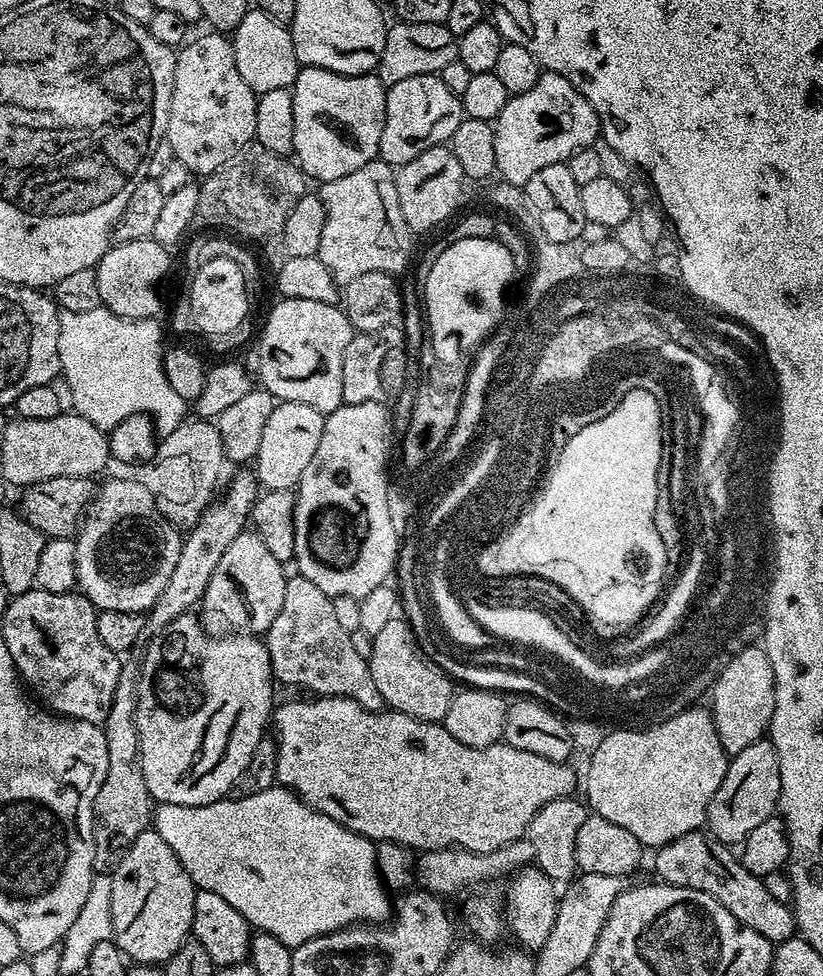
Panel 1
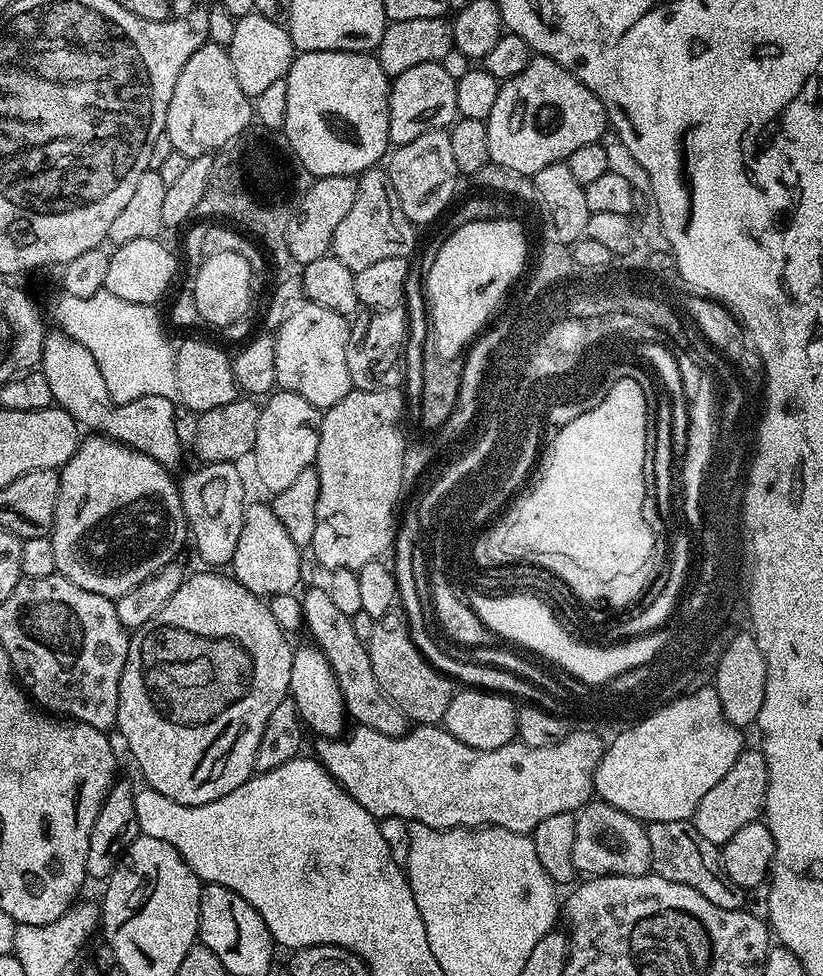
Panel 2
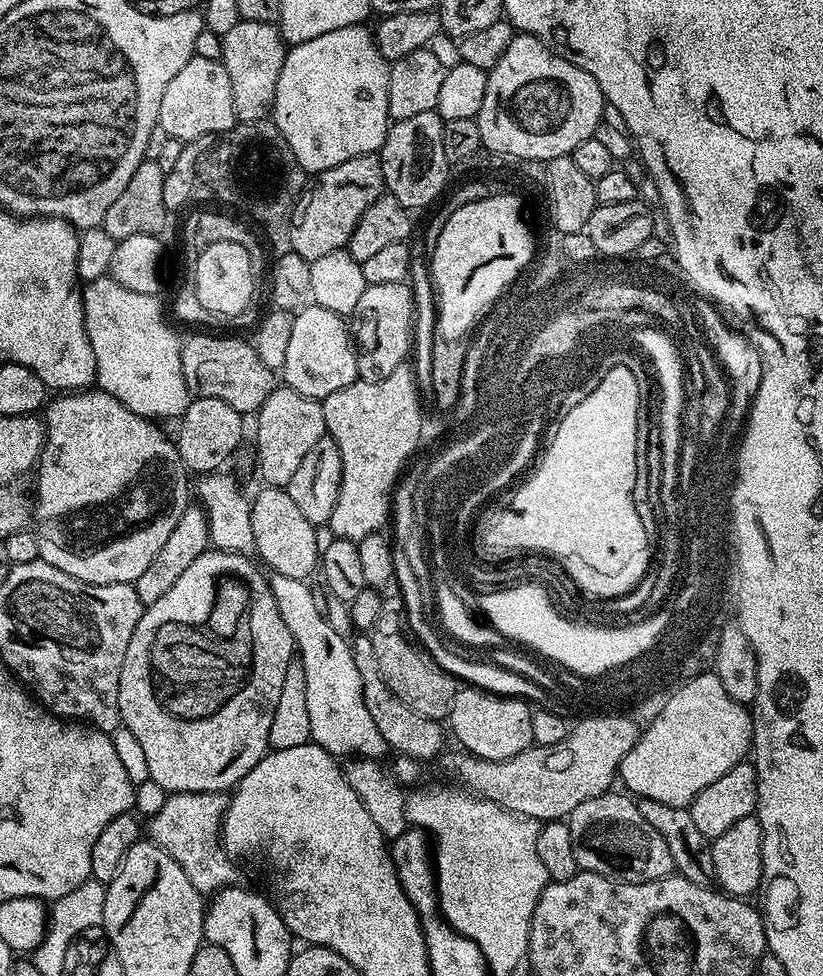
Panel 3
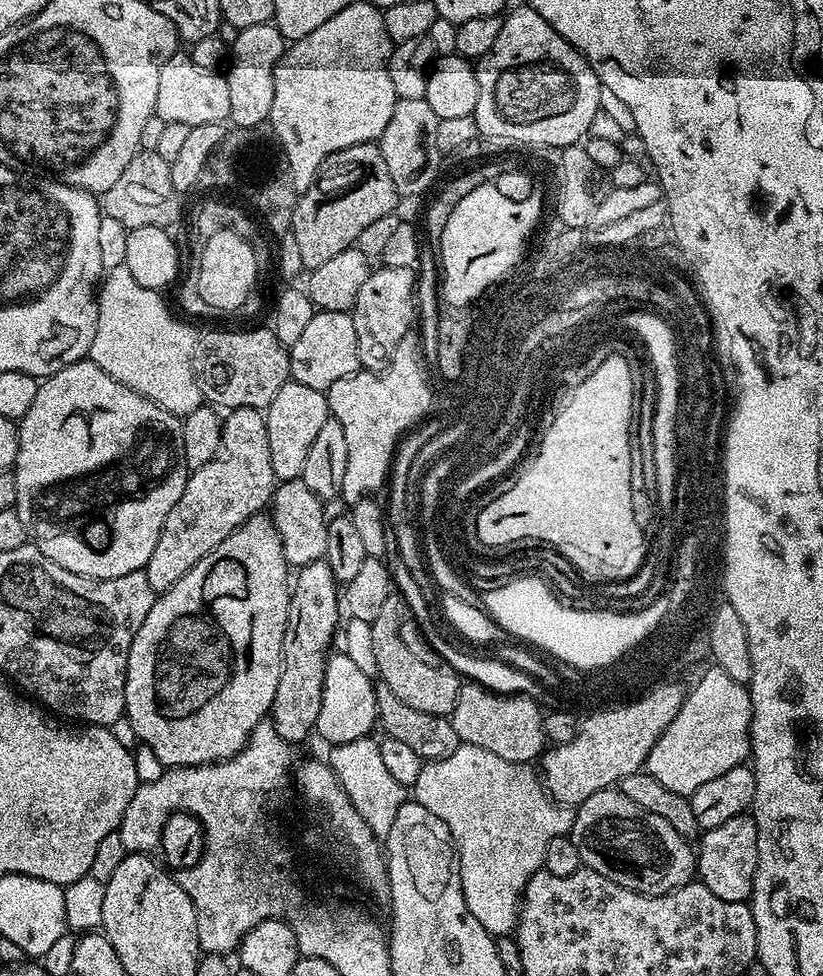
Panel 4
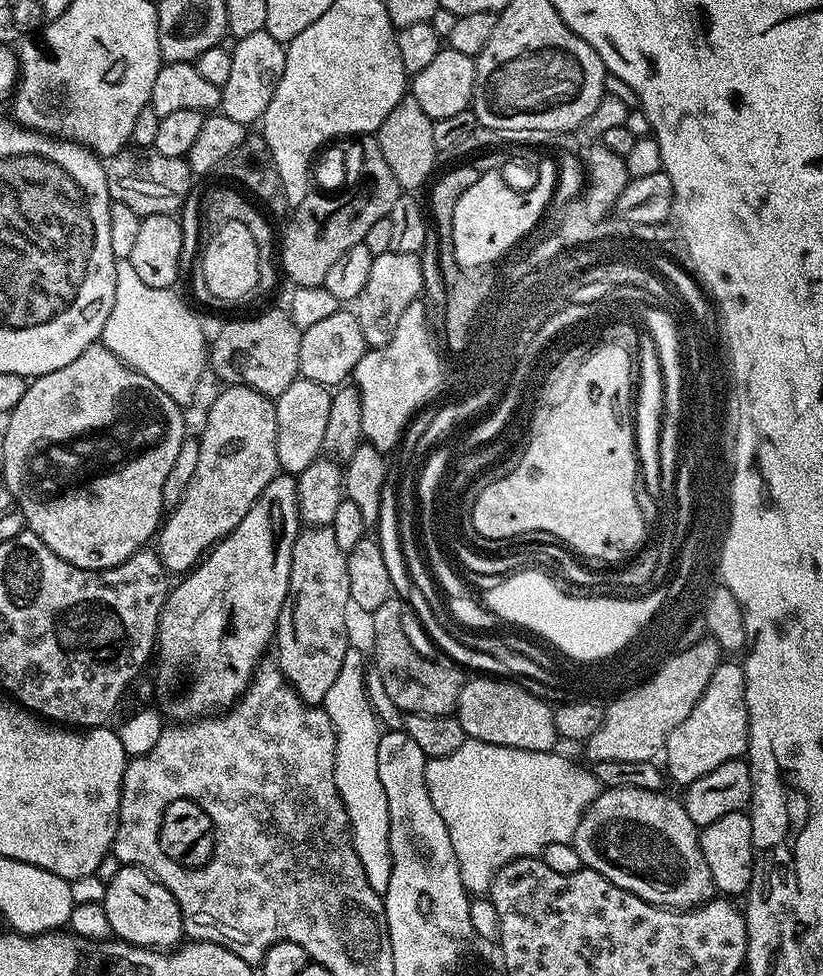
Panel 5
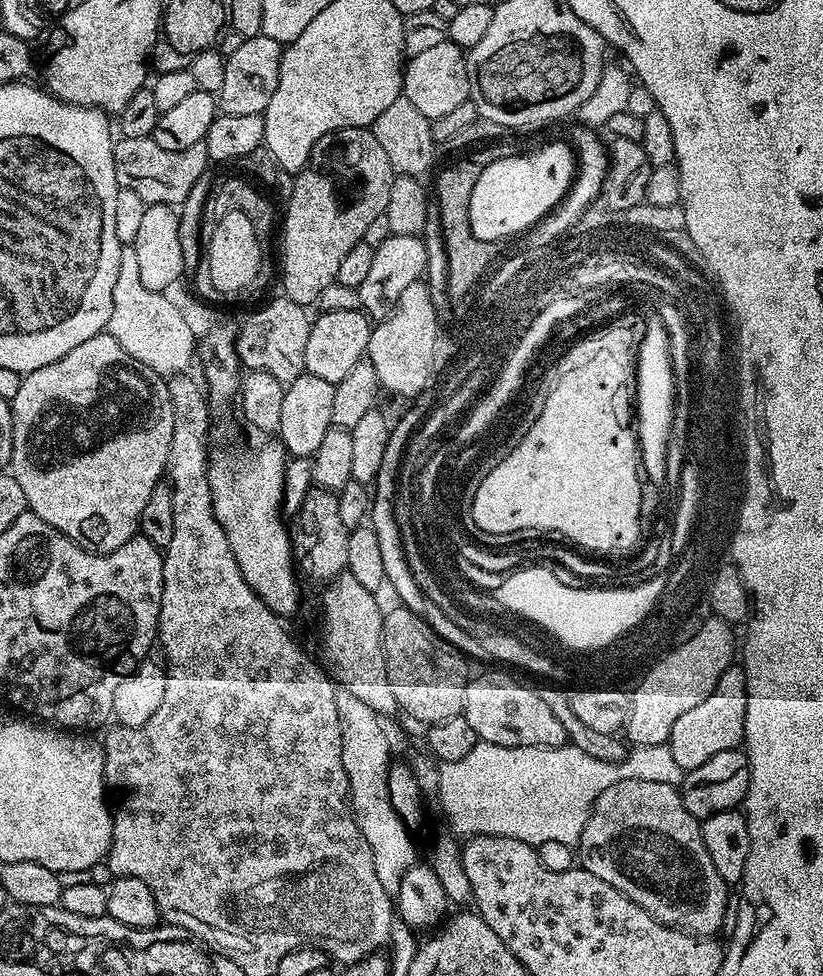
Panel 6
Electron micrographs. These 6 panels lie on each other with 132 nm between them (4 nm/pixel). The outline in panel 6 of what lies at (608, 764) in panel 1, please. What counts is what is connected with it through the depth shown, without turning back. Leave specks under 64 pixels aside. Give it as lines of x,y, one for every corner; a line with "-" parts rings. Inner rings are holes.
734,662
718,678
718,686
698,706
694,706
682,718
678,718
674,730
670,730
667,746
670,754
674,754
674,762
682,766
685,772
702,766
702,762
710,762
714,754
722,754
731,748
739,749
744,743
744,727
746,726
746,674
739,663

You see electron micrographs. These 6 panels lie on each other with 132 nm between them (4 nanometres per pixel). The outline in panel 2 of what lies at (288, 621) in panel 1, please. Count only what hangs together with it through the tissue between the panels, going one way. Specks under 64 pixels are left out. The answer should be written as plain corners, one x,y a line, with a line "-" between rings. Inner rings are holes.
323,587
312,588
302,596
300,610
306,628
308,624
309,634
316,639
313,640
315,647
323,652
334,670
347,715
351,719
353,716
359,727
378,730
378,734
403,736
409,731
410,721
404,711
378,686
378,678
374,678
374,666
370,666
368,645
358,638
358,634
354,634
352,617
342,614
342,610
330,602
330,594

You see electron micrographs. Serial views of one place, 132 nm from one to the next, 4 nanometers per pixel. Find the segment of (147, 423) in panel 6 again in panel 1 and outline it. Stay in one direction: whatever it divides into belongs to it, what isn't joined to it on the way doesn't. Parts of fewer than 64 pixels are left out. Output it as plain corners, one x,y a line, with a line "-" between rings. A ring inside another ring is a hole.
115,478
95,489
74,537
76,588
101,612
147,613
178,563
181,529
158,509
152,489
132,478

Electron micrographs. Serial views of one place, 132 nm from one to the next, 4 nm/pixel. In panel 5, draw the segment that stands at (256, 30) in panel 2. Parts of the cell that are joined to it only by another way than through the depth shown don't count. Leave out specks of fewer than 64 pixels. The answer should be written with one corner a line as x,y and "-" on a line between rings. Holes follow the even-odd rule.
266,31
238,40
237,49
232,53
230,78
220,90
222,115
246,126
252,126
255,120
256,123
263,121
266,106
270,106
270,98
274,98
274,90
284,73
285,51
285,45

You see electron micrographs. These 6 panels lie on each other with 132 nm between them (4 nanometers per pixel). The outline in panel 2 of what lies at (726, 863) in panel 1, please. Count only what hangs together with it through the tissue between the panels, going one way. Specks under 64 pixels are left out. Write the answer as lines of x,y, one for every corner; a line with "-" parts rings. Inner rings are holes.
689,821
654,822
647,825
650,838
650,854
652,855
651,871
670,882
690,886
690,890
698,890
702,898
710,898
714,906
722,906
722,910
743,909
745,889
730,882
726,870
720,861
720,848
714,842
706,842
702,834

